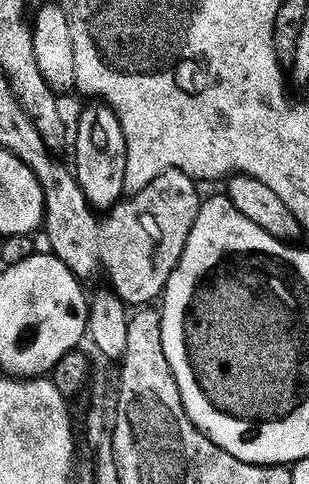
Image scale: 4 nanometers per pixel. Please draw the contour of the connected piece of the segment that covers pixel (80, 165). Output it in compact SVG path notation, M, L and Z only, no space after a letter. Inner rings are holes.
M108 106L89 108L81 116L77 128L75 124L75 144L77 140L77 168L75 175L89 205L95 210L111 210L120 204L126 195L127 146L123 126L119 118Z

